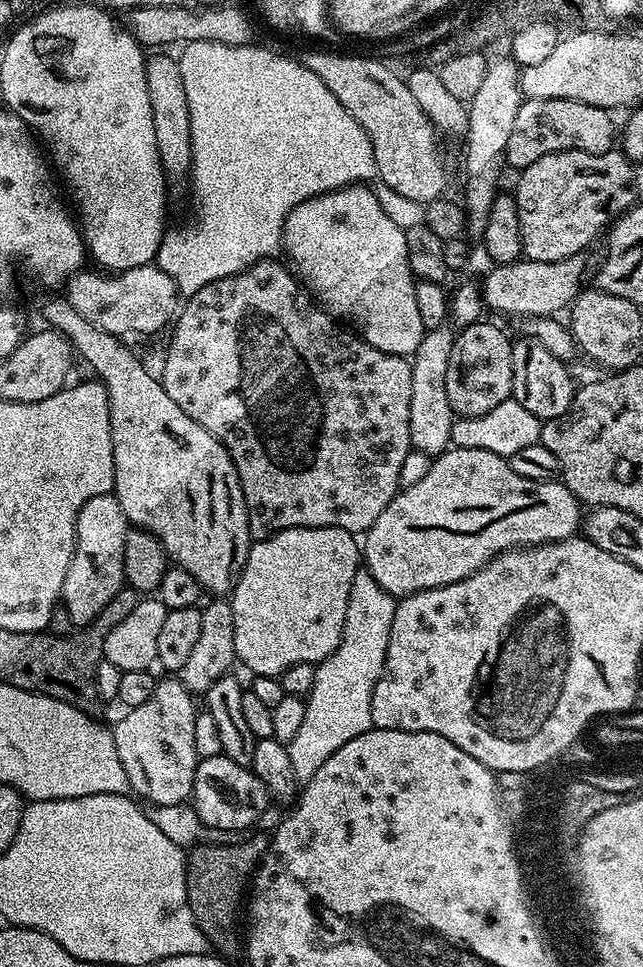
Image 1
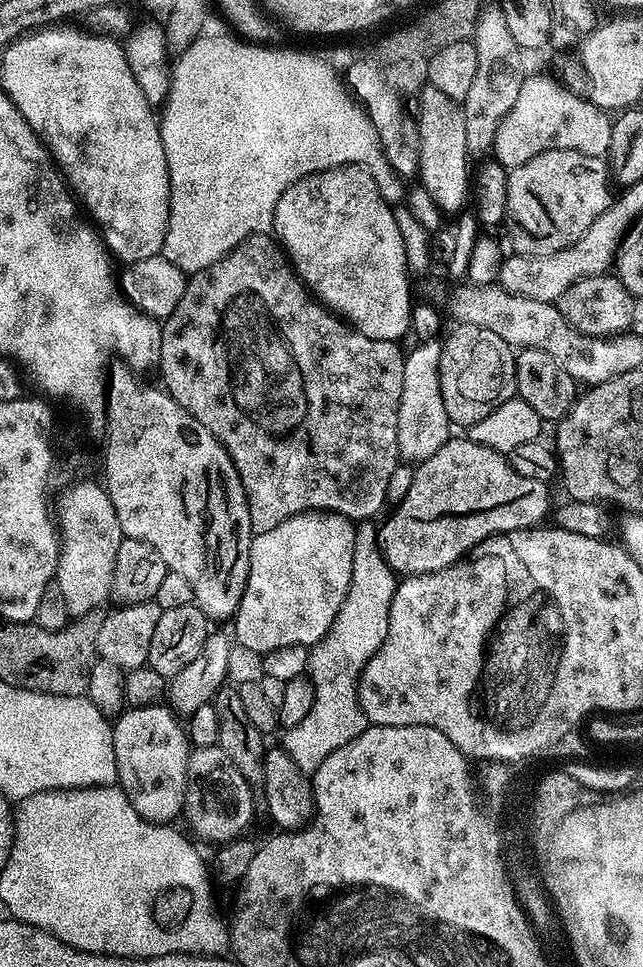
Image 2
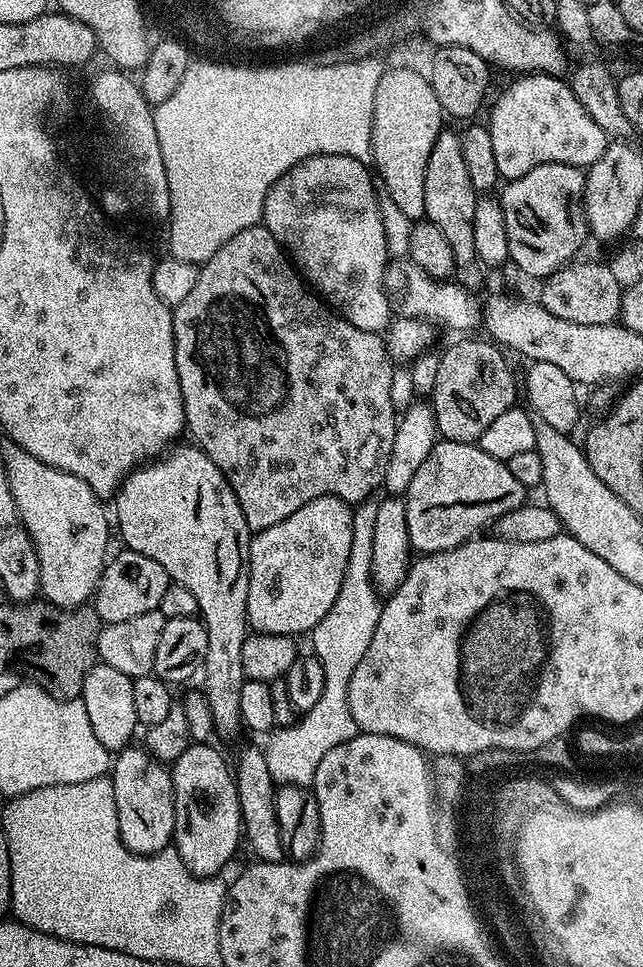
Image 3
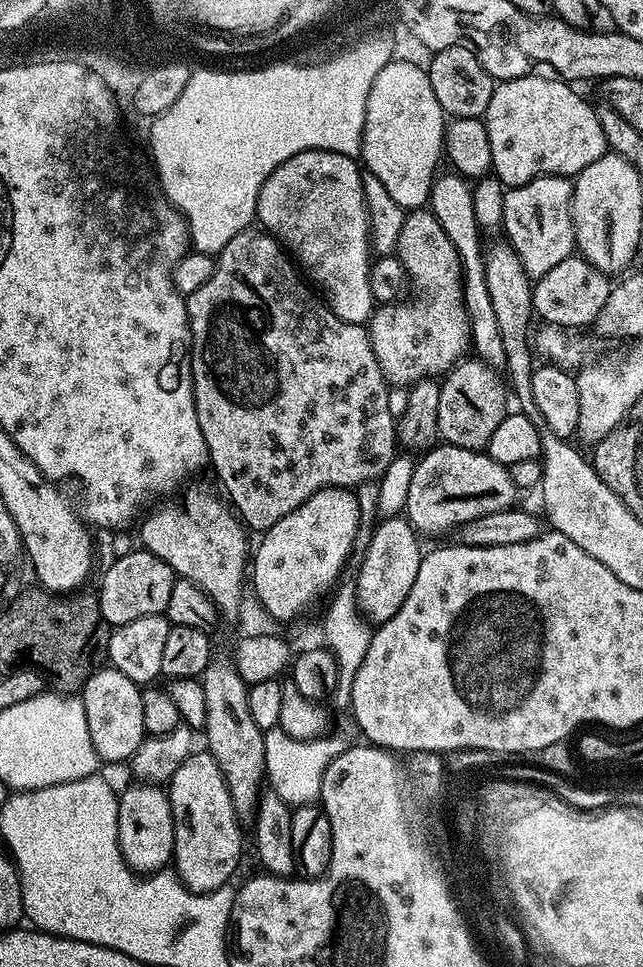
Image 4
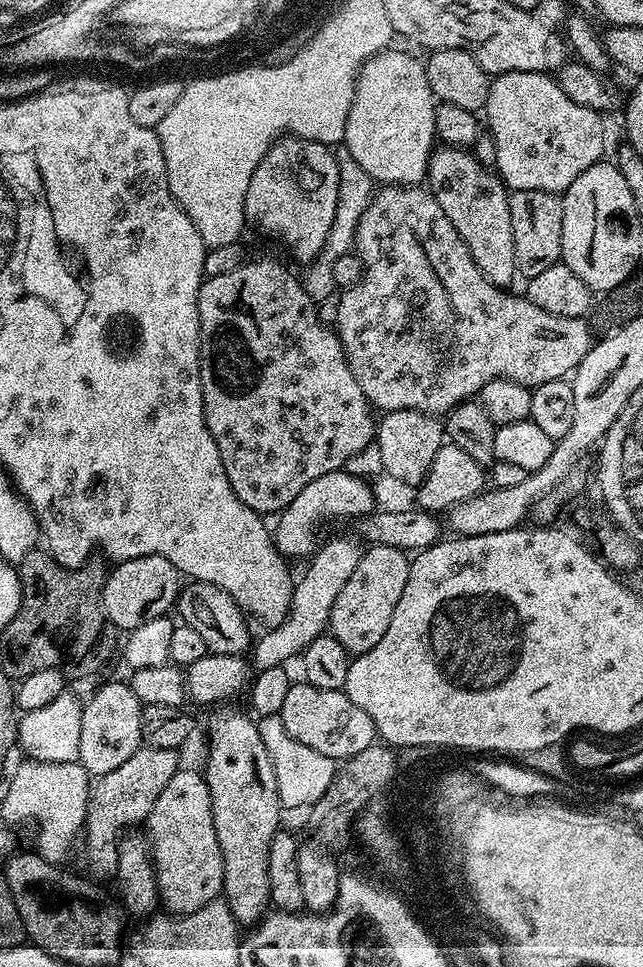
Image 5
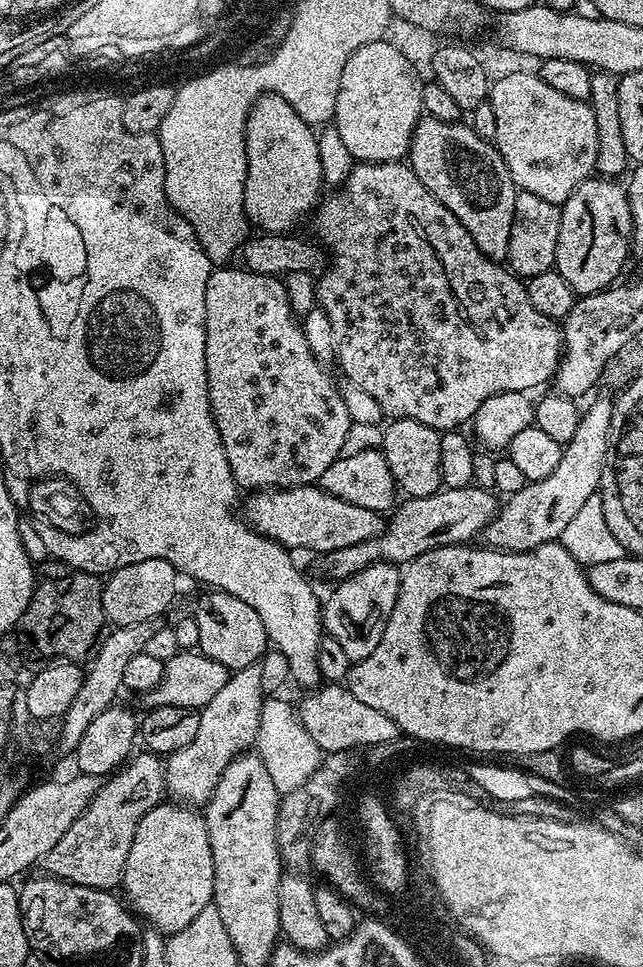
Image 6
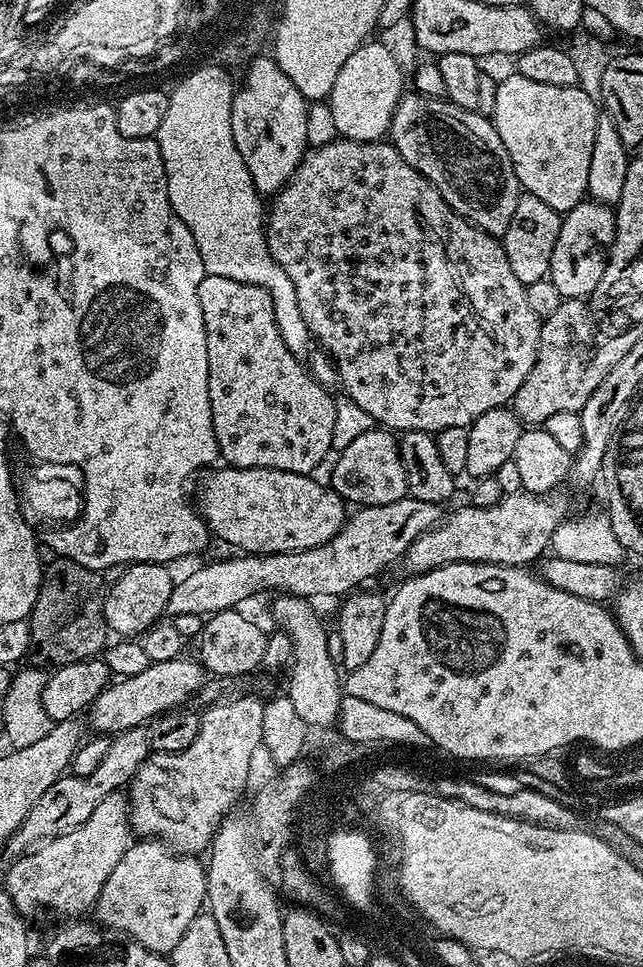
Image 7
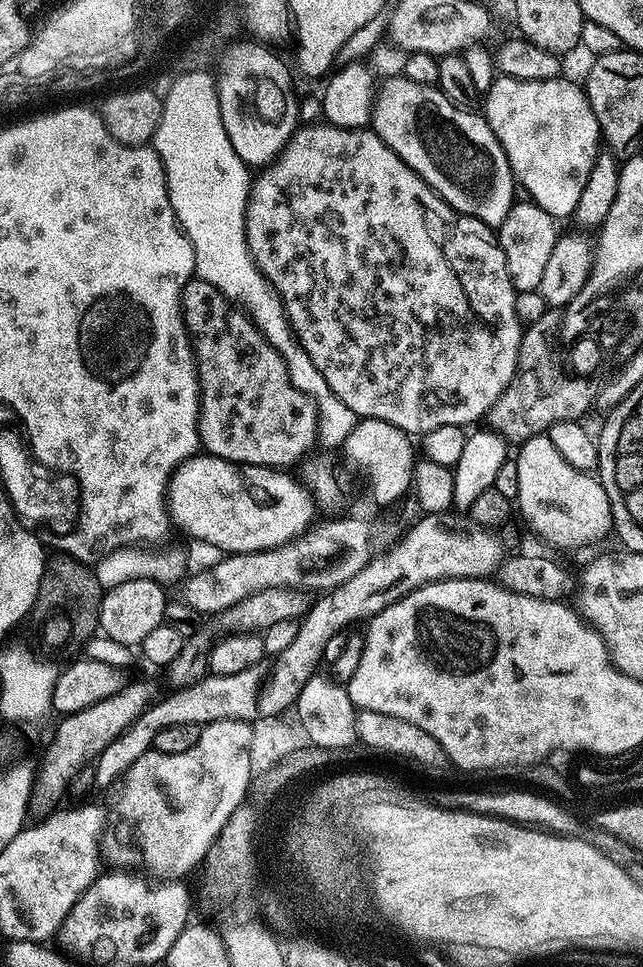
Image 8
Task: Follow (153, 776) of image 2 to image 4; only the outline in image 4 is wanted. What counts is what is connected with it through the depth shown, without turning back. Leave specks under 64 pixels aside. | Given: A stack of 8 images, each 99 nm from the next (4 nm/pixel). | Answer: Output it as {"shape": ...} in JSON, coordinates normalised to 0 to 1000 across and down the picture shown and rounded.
{"shape":[[[212,813],[187,819],[184,826],[184,875],[199,897],[212,904],[257,901],[269,892],[271,852],[260,818],[249,813]]]}

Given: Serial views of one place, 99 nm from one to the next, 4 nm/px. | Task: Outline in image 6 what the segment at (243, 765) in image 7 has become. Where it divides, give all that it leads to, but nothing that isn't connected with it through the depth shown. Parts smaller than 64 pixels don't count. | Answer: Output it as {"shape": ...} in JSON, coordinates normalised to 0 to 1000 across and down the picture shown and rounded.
{"shape":[[[403,686],[356,698],[351,709],[339,714],[334,722],[327,722],[319,732],[309,733],[311,746],[302,767],[295,767],[295,771],[283,771],[283,776],[266,779],[255,786],[255,814],[269,828],[292,834],[322,832],[339,813],[339,805],[345,805],[345,796],[351,796],[356,788],[381,781],[397,770],[403,739],[407,738],[412,723]]]}

